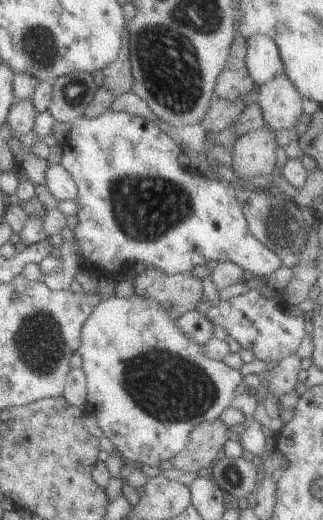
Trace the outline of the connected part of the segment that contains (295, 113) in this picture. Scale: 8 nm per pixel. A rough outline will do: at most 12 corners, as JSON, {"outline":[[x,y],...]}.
{"outline":[[283,73],[257,89],[256,104],[274,132],[294,128],[301,96]]}

